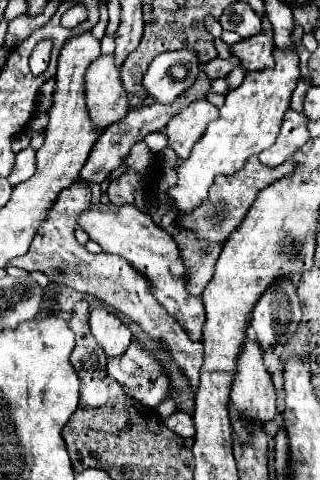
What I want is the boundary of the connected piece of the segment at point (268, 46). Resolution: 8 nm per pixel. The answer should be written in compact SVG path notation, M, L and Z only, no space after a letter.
M266 19L262 21L262 31L258 35L238 41L236 45L230 47L230 53L240 59L240 65L246 71L270 69L274 65L272 51L274 51L274 39L272 39L270 23Z

